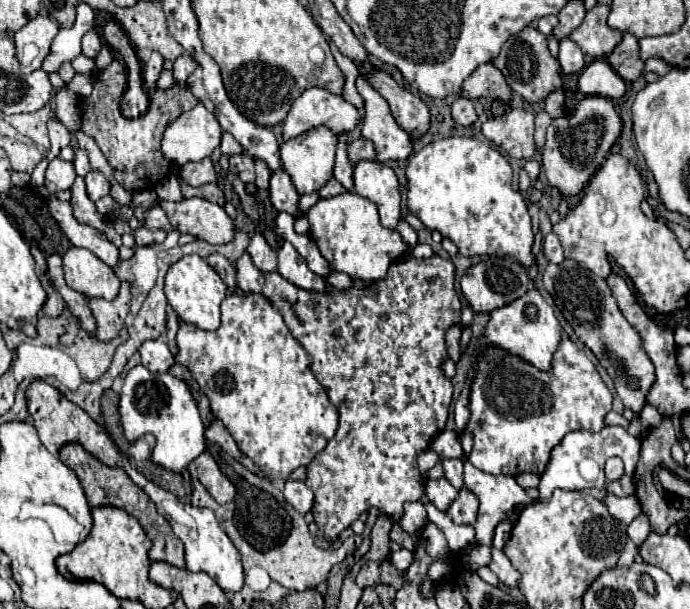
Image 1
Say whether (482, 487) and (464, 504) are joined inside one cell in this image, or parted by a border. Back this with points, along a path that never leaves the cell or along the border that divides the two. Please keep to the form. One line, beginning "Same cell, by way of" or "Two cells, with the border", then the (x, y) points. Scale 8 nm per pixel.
Two cells, with the border (464, 487), (472, 490), (472, 492), (476, 494), (479, 500), (477, 520), (476, 523), (473, 525)

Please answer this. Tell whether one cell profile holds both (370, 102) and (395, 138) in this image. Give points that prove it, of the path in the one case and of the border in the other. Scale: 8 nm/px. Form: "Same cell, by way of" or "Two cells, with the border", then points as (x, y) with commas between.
Same cell, by way of (378, 123)

